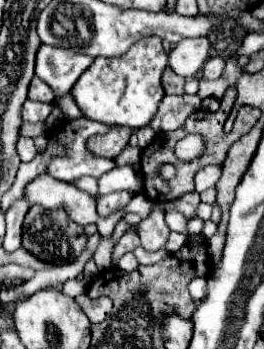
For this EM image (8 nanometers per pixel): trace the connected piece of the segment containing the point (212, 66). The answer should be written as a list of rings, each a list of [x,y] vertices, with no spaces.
[[[211,57],[211,59],[205,63],[205,67],[203,67],[203,71],[201,71],[201,77],[203,77],[203,79],[217,79],[217,77],[221,75],[223,67],[225,67],[225,59],[223,59],[223,57]]]

